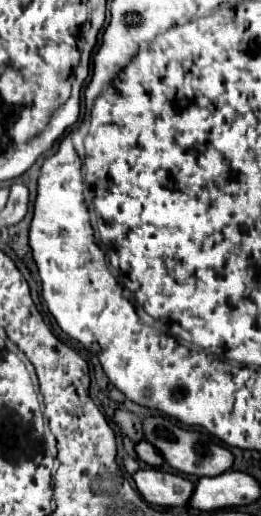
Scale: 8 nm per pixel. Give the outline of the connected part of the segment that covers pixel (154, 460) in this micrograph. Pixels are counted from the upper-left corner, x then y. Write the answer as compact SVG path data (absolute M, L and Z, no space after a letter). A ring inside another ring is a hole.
M141 440L141 442L135 446L135 450L137 450L137 456L139 456L147 466L153 466L153 468L163 466L163 458L161 458L159 450L157 450L153 444L149 444L147 440Z

